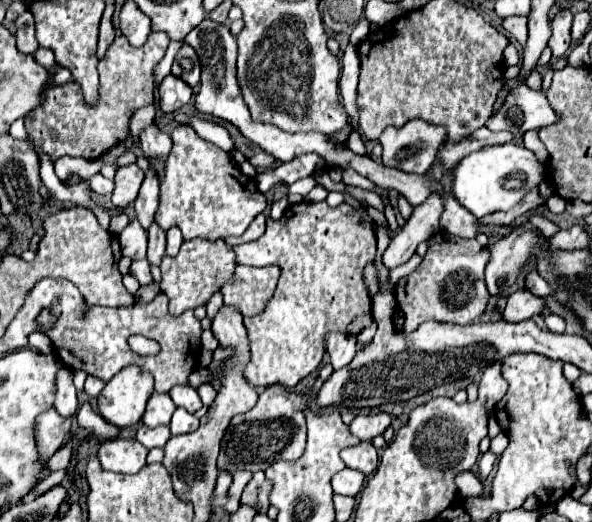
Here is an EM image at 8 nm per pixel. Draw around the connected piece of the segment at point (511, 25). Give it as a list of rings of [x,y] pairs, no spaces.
[[[513,16],[513,18],[503,20],[503,28],[511,32],[521,46],[525,46],[525,40],[527,40],[527,18],[525,16]]]

